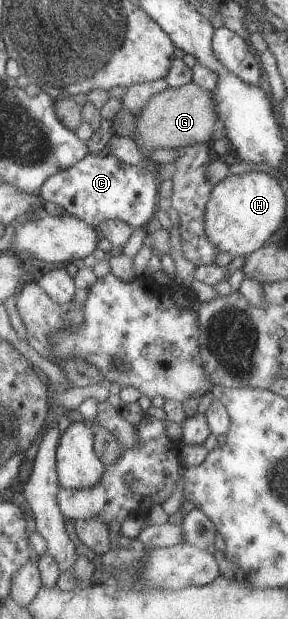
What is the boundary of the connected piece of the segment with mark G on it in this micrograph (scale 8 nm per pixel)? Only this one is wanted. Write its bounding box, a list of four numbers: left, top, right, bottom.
[133,83,218,157]

